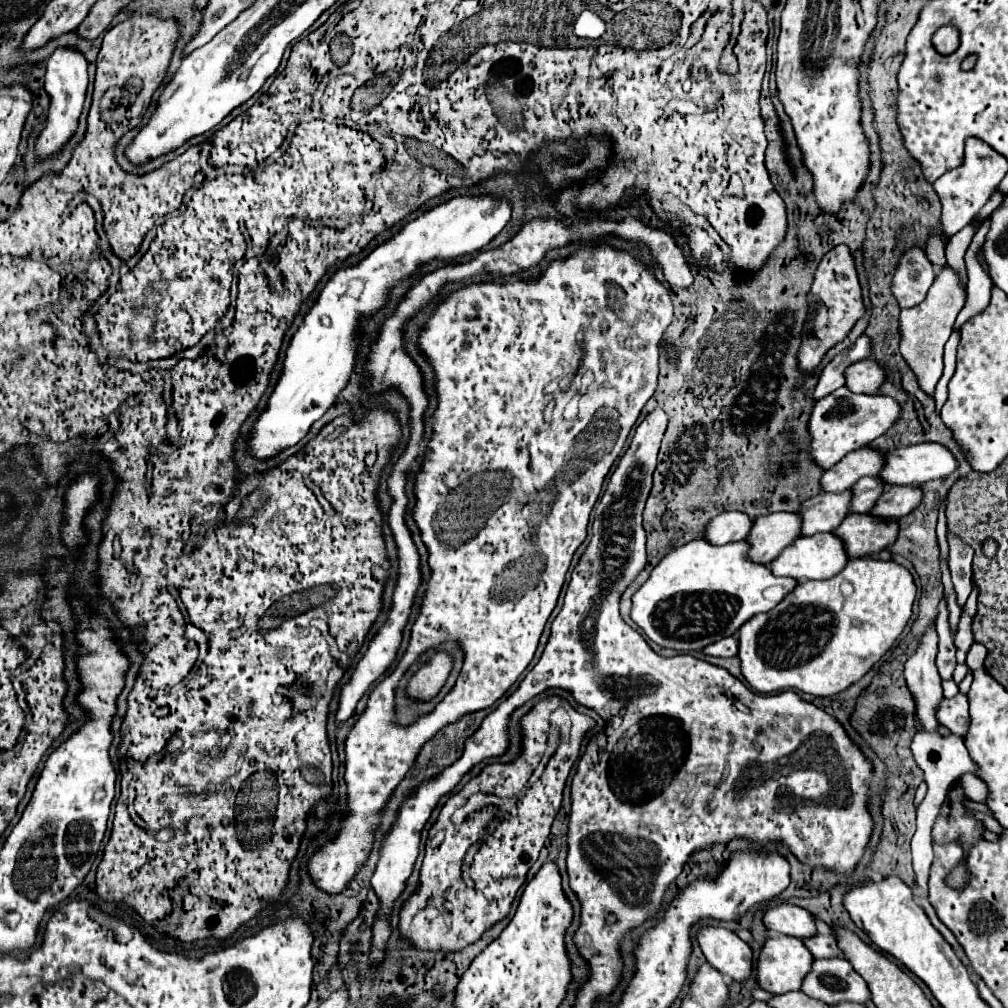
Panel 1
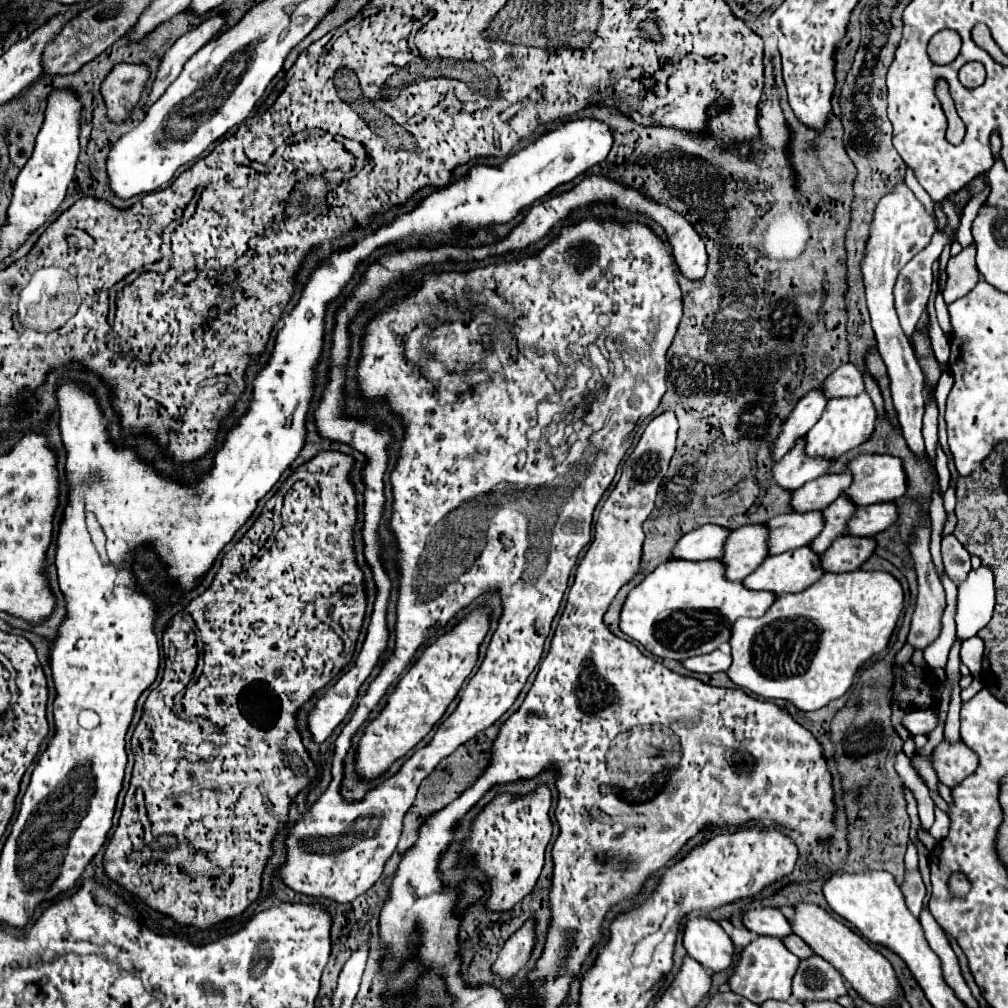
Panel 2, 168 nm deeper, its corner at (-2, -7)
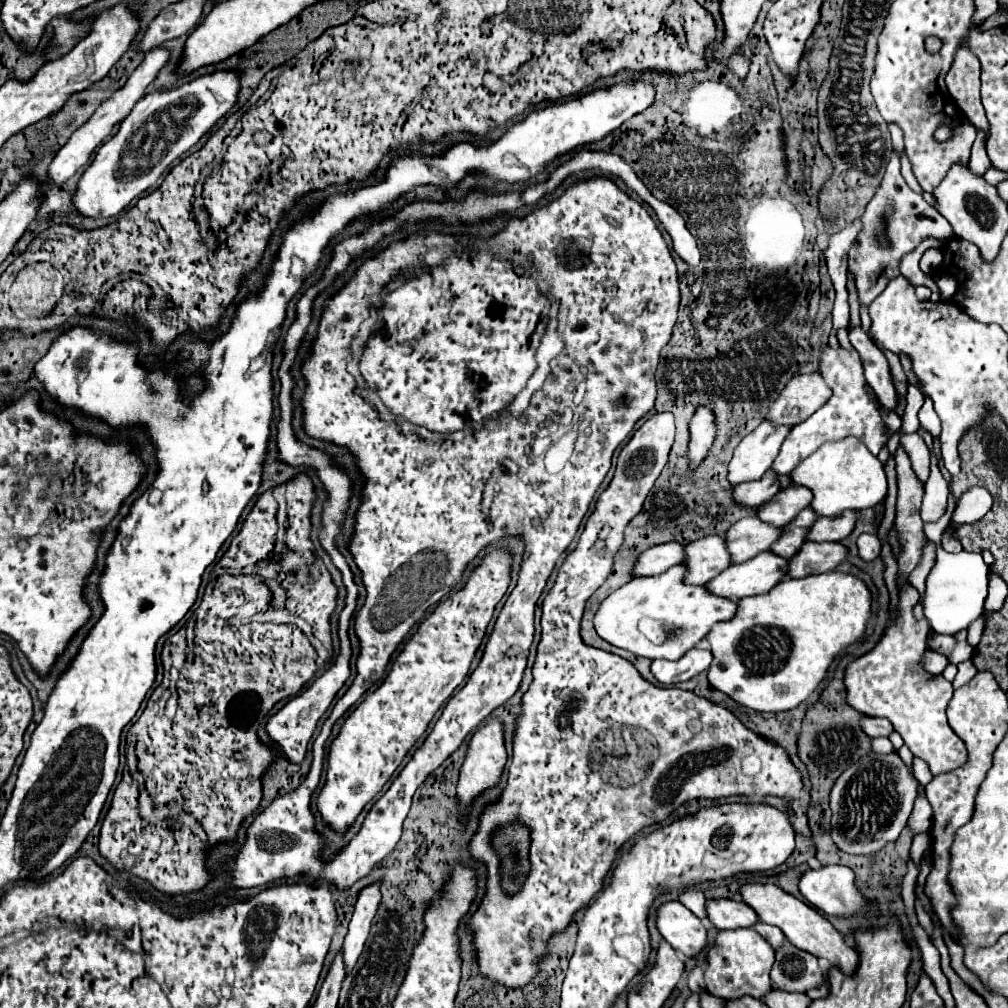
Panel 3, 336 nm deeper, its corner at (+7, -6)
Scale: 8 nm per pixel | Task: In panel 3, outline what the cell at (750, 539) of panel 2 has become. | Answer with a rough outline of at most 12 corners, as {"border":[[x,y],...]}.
{"border":[[724,539],[688,543],[686,585],[706,585],[730,567]]}

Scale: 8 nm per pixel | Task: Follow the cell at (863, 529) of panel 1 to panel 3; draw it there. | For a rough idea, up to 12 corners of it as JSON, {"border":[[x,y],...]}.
{"border":[[804,543],[788,559],[788,577],[834,571],[846,559],[840,543]]}

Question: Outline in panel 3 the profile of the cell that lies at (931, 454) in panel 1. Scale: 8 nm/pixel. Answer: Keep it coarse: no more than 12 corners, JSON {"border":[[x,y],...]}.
{"border":[[856,437],[824,443],[788,473],[830,517],[870,509],[884,465]]}

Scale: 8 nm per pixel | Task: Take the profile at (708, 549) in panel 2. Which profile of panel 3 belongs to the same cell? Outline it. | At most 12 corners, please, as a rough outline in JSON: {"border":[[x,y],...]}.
{"border":[[656,545],[632,567],[652,577],[684,561],[684,545]]}

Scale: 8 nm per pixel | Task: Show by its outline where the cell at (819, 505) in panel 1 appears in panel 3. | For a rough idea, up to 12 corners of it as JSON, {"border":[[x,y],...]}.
{"border":[[744,517],[724,533],[730,563],[768,551],[780,529]]}

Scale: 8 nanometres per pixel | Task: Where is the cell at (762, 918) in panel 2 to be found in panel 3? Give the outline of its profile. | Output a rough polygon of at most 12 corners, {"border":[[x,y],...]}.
{"border":[[708,899],[706,917],[716,929],[752,927],[748,905]]}

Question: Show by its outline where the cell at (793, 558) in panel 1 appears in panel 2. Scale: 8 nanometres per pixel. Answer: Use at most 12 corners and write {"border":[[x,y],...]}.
{"border":[[811,546],[765,558],[743,582],[751,590],[787,594],[821,576]]}

